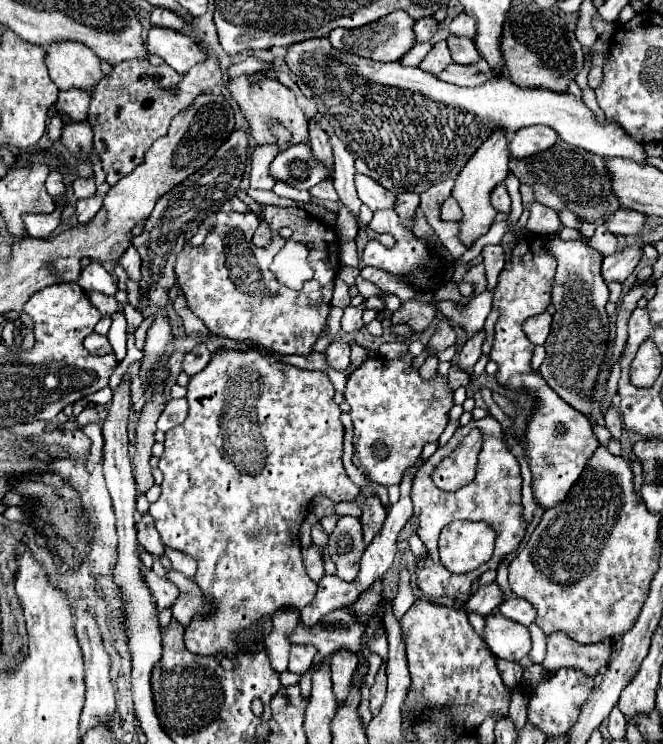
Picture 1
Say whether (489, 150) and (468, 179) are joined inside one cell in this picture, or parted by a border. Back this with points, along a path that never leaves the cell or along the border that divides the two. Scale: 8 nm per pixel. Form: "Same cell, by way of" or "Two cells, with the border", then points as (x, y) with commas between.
Same cell, by way of (483, 166)

